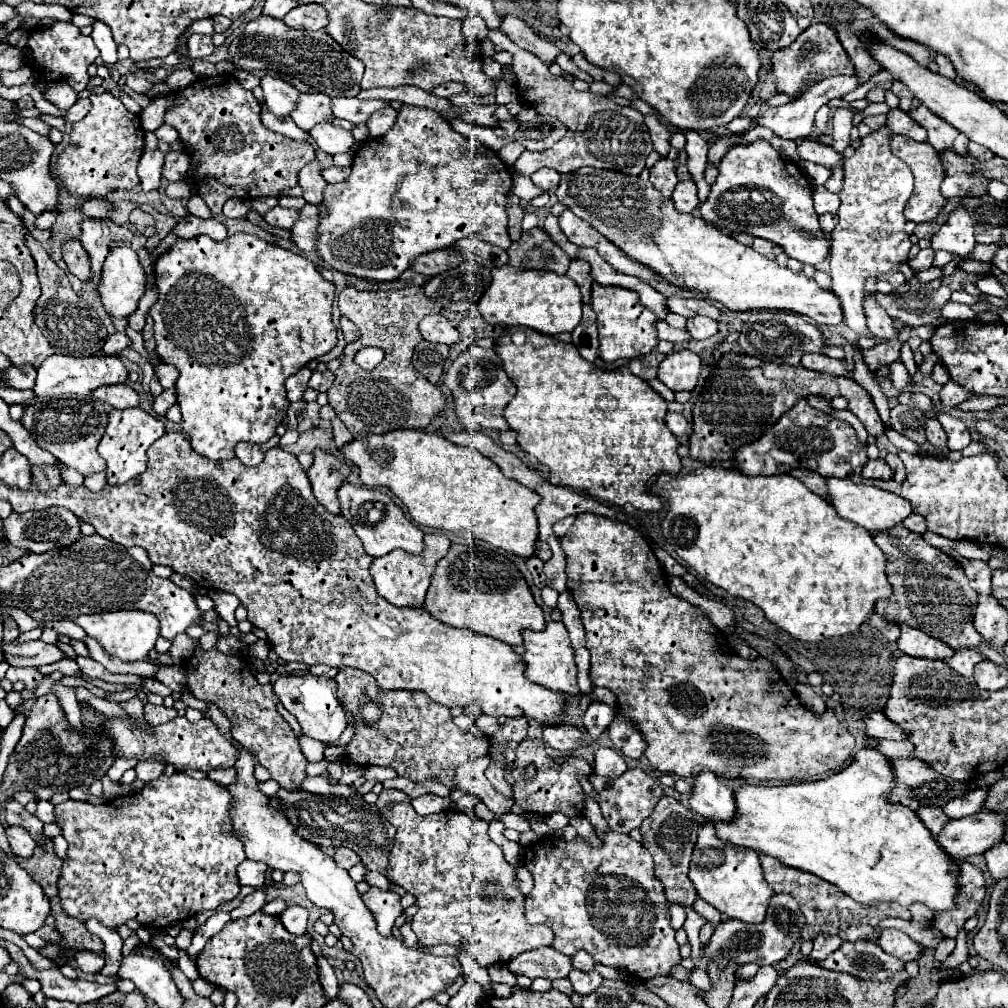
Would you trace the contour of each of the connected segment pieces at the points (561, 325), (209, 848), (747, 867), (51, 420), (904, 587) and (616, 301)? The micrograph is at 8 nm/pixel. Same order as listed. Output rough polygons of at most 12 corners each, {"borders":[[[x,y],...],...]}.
{"borders":[[[492,270],[480,314],[492,326],[572,332],[582,318],[574,280]],[[226,786],[66,800],[64,914],[164,930],[240,892]],[[704,820],[690,862],[720,914],[764,920],[772,890],[756,852]],[[100,400],[30,404],[22,424],[64,466],[104,472]],[[874,534],[894,594],[876,612],[948,646],[982,642],[962,566],[920,534]],[[592,284],[600,358],[652,352],[658,320],[638,294]]]}

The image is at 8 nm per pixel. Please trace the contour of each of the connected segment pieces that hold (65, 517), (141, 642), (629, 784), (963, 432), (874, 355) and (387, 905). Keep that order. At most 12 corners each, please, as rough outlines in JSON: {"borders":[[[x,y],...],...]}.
{"borders":[[[50,506],[12,512],[12,546],[40,554],[80,538],[78,518]],[[140,610],[78,616],[74,622],[108,654],[146,660],[160,636]],[[642,768],[592,774],[614,832],[638,828],[662,796]],[[946,412],[938,422],[948,434],[948,448],[962,450],[970,444],[970,432],[960,418]],[[898,340],[864,350],[864,362],[874,374],[896,362]],[[372,888],[362,894],[382,936],[402,914],[400,896]]]}

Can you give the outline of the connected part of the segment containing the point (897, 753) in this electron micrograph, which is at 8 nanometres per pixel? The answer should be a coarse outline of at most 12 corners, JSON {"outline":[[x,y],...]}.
{"outline":[[878,742],[878,750],[892,758],[914,758],[914,744],[904,742]]}

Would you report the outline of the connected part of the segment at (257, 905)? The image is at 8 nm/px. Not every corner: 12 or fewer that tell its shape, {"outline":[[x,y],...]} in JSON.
{"outline":[[262,890],[240,902],[230,912],[232,920],[248,918],[266,904],[266,894]]}

